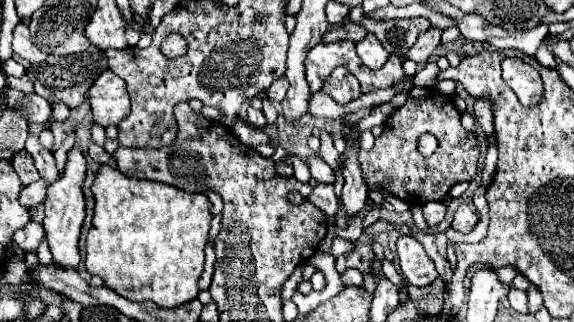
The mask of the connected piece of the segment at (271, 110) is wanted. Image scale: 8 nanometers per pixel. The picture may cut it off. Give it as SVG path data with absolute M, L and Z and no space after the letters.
M266 90L262 92L260 100L262 100L262 112L264 112L264 116L266 116L268 124L274 124L274 122L276 122L276 116L278 116L278 112L276 112L276 106L274 106L274 104L268 100L268 96L266 96Z

